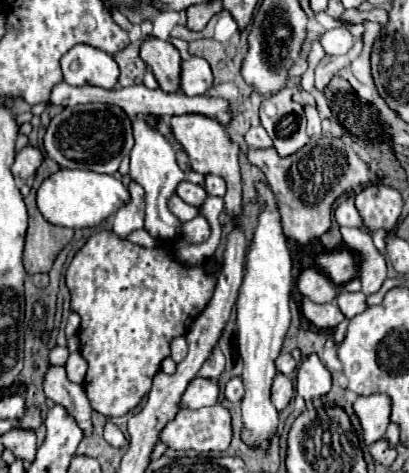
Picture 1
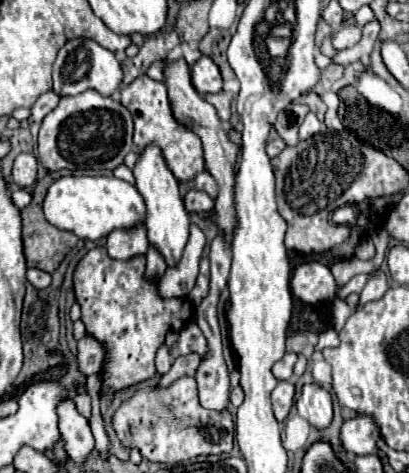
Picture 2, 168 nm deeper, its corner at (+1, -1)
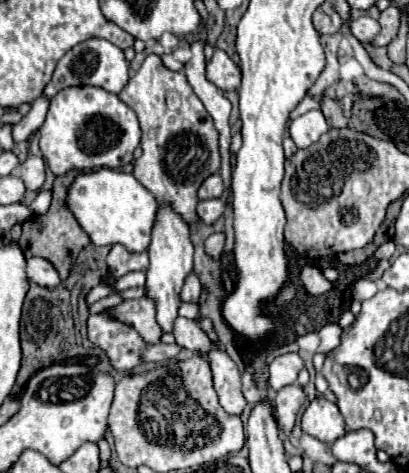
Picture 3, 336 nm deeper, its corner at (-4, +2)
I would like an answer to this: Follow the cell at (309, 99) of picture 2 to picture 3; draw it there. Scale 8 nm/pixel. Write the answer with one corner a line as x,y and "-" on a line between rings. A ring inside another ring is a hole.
324,97
322,99
322,113
324,113
330,127
348,127
348,119
344,117
344,113
336,101

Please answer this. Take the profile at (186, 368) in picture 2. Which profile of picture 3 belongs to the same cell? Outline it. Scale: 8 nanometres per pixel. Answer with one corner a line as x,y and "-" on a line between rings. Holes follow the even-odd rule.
178,316
174,321
173,334
178,345
184,349
206,353
210,349
210,339
194,320

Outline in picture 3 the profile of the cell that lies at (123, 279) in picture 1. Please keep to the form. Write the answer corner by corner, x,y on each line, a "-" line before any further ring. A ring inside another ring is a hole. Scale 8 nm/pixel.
134,299
134,301
122,301
120,305
110,309
120,321
132,325
146,343
158,343
162,329
156,323
156,307
150,299

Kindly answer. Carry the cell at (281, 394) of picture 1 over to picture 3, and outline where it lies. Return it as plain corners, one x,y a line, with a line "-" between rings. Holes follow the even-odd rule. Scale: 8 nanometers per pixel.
292,383
284,389
280,389
274,397
274,405
276,405
276,419
278,423
286,429
292,431
294,423
296,423
296,415
300,411
300,407
306,403
306,395
302,391
302,387
298,383

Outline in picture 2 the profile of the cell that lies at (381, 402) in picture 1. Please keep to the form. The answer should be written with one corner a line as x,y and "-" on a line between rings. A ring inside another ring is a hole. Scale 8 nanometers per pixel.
357,414
353,418
347,418
341,428
341,440
345,450
355,452
359,456
373,454
377,450
379,436
381,436
379,426
367,414

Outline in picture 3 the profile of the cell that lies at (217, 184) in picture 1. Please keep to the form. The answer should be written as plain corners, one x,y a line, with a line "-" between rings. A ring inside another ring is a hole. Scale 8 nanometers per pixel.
214,173
214,175
210,175
210,177
202,183
202,187
198,189
198,199
200,199
200,201
204,201
204,199
214,199
214,197
220,197
222,193
224,193
222,179
220,179
218,173

